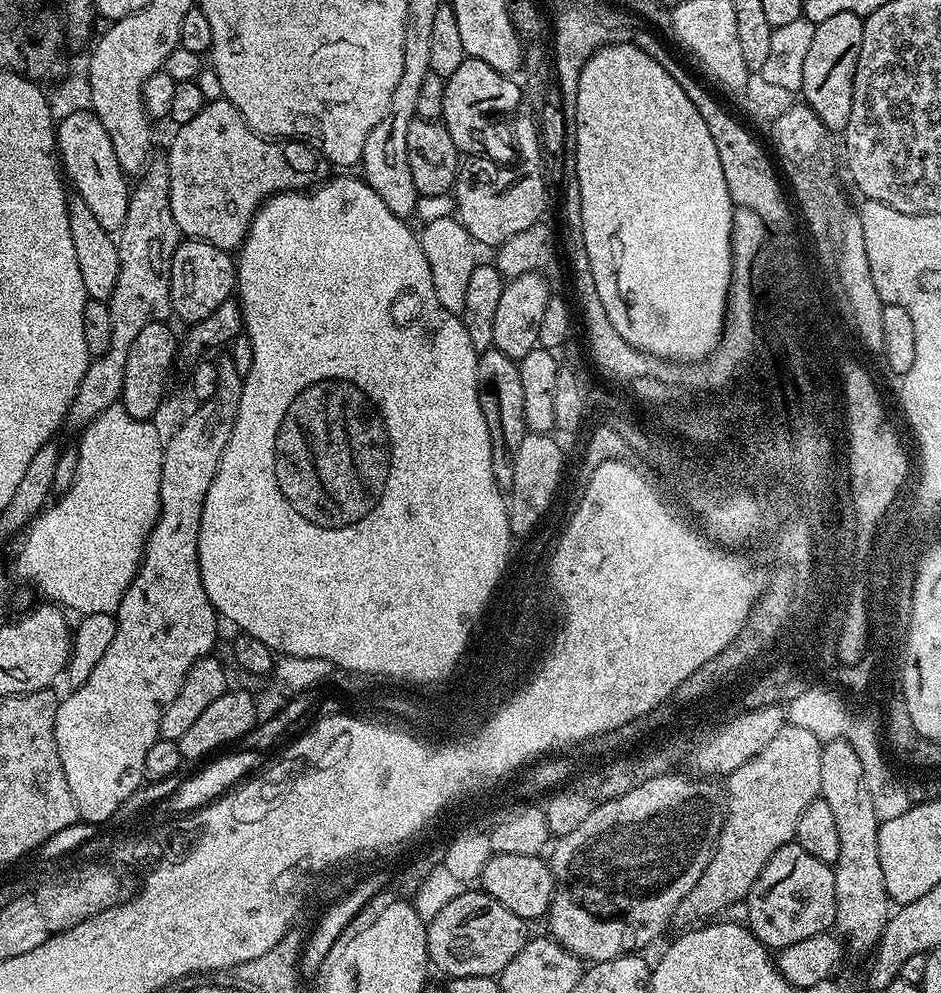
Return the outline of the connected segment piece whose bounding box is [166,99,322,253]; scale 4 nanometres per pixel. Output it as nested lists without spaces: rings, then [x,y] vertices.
[[[225,99],[207,101],[204,108],[198,110],[198,115],[190,118],[190,122],[179,125],[175,131],[166,161],[169,208],[173,211],[177,228],[185,237],[205,240],[226,253],[239,249],[243,244],[248,228],[264,201],[282,192],[311,189],[321,179],[322,160],[315,147],[307,148],[304,142],[281,142],[279,139],[260,135],[245,122],[240,111]]]

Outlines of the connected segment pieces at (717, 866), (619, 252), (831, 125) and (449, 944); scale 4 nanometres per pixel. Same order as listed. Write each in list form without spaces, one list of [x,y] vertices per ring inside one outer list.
[[[785,726],[780,731],[770,746],[762,750],[750,762],[738,766],[738,770],[729,772],[726,777],[728,783],[728,804],[724,808],[724,824],[720,828],[720,837],[716,839],[716,851],[713,852],[702,878],[682,898],[682,902],[676,908],[675,923],[680,926],[692,926],[697,922],[716,918],[723,908],[736,904],[747,897],[748,891],[754,886],[758,874],[762,874],[762,866],[770,862],[770,858],[782,846],[793,843],[798,830],[798,818],[802,818],[802,810],[810,806],[820,795],[820,783],[822,782],[822,740],[821,737],[810,734],[810,730]]]
[[[632,42],[608,43],[597,49],[585,63],[578,78],[577,126],[574,133],[577,156],[577,180],[581,187],[581,234],[584,235],[586,254],[589,255],[590,270],[596,275],[600,296],[604,296],[604,308],[612,316],[612,324],[620,328],[622,338],[632,340],[632,347],[648,348],[656,354],[706,354],[714,346],[715,332],[720,332],[720,315],[726,312],[726,300],[730,296],[728,287],[734,284],[733,229],[735,214],[722,174],[722,162],[718,158],[718,146],[710,138],[710,126],[698,114],[694,102],[686,98],[686,91],[650,55],[635,47]]]
[[[853,12],[834,14],[834,18],[826,18],[826,22],[816,25],[814,38],[811,39],[810,50],[802,67],[802,84],[799,91],[804,94],[803,103],[812,108],[814,115],[825,125],[829,133],[840,134],[850,122],[850,106],[852,105],[852,83],[858,66],[858,54],[862,50],[863,19]]]
[[[465,890],[454,902],[442,906],[434,918],[427,921],[428,926],[428,959],[445,972],[445,977],[454,976],[495,976],[499,977],[500,971],[522,950],[522,946],[530,939],[526,922],[514,914],[514,910],[506,910],[502,902],[487,896],[483,890]]]

